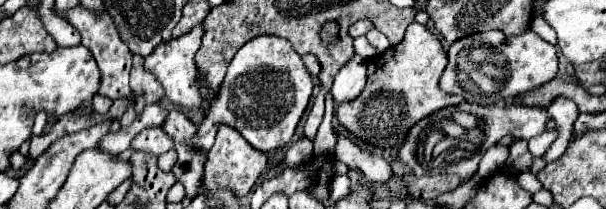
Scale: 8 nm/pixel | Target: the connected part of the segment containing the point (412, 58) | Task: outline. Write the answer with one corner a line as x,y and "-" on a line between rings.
413,22
399,46
391,46
383,54
367,60
367,86
355,100
339,104
335,114
337,122
369,146
399,150
407,138
407,130
411,130
415,122
441,108
463,102
463,96
451,96
439,88
439,78
445,66
447,54
441,40
429,32
427,26

